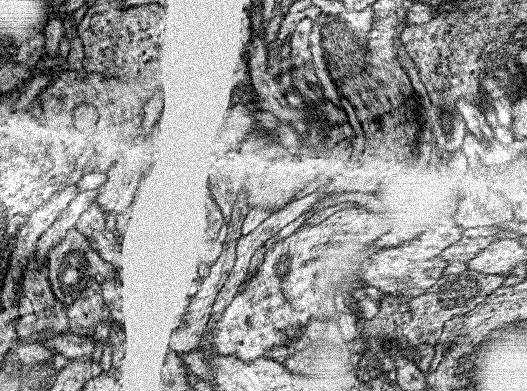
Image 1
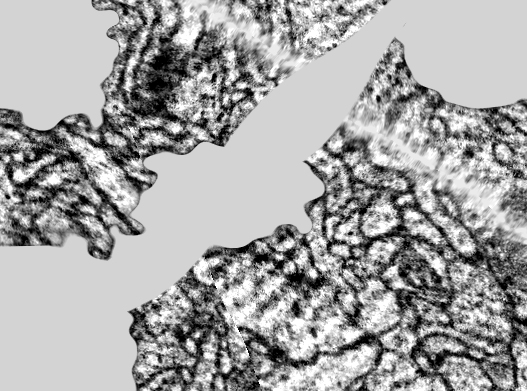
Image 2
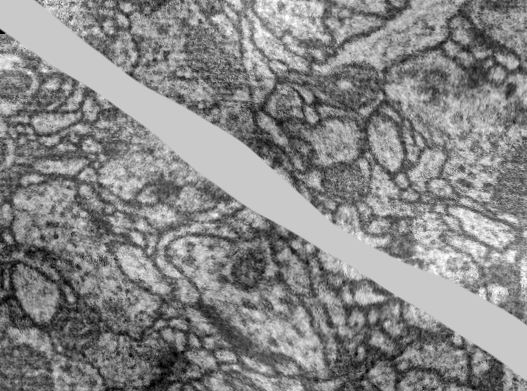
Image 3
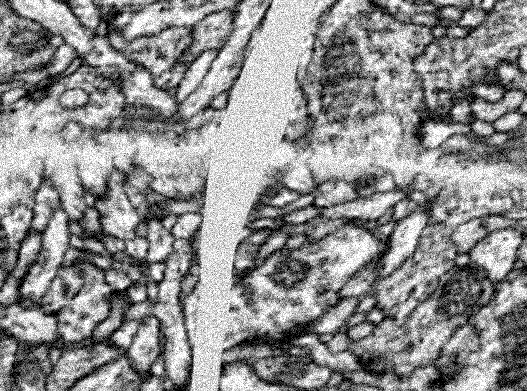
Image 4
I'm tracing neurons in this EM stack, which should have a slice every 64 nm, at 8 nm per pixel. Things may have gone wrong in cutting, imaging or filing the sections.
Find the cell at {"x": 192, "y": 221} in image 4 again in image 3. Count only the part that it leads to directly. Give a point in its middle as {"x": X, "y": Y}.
{"x": 306, "y": 250}

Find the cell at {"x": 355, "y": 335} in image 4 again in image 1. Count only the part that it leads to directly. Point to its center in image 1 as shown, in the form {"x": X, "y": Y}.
{"x": 365, "y": 311}

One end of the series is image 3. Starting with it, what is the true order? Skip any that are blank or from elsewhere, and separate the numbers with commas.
3, 4, 1, 2

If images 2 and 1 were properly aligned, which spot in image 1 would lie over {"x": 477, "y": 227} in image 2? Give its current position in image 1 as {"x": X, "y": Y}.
{"x": 23, "y": 208}

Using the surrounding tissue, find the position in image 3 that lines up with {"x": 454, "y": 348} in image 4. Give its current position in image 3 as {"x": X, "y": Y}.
{"x": 91, "y": 375}

